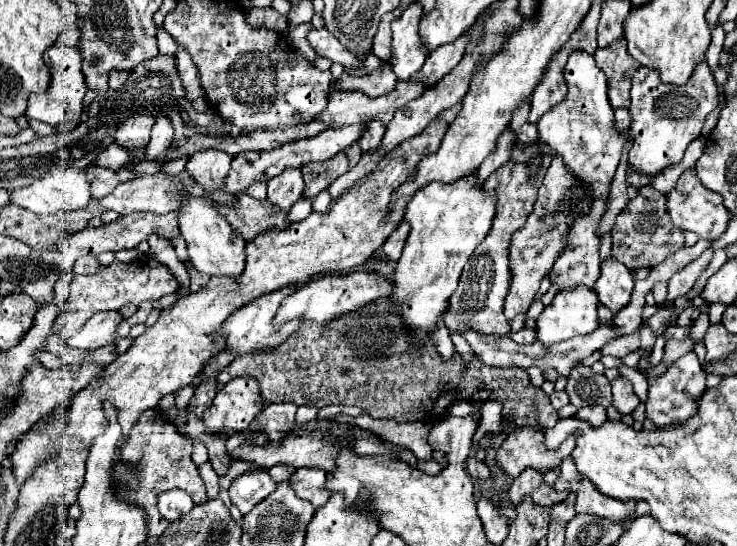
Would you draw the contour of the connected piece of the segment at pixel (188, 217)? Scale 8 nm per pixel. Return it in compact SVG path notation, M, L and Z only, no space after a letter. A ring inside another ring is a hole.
M188 199L188 203L178 211L180 213L180 233L188 243L188 257L196 271L210 277L232 277L238 279L244 271L246 241L236 233L230 223L218 215L206 199Z

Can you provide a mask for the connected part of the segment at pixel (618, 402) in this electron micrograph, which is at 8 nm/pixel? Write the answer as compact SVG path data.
M618 377L612 381L612 395L614 395L614 407L622 415L630 415L640 405L640 399L632 391L630 381L624 377Z

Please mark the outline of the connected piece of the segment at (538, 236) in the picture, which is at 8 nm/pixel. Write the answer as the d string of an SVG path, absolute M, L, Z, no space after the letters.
M552 159L544 183L538 189L538 199L534 203L534 211L526 219L524 227L520 227L512 235L510 245L510 267L512 267L512 285L506 295L504 303L504 315L506 319L514 319L518 315L524 315L534 301L534 295L538 293L540 281L546 277L550 267L554 265L554 259L564 249L564 235L574 221L576 215L582 215L588 211L590 199L588 191L568 173L562 159Z

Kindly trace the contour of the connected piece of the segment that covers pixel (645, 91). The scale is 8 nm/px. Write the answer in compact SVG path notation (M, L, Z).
M706 61L698 65L684 87L660 83L656 71L640 67L632 77L630 97L632 103L628 111L632 123L628 131L632 133L632 147L628 151L628 165L640 175L660 175L666 167L680 163L686 147L700 137L708 113L718 107L718 87Z

